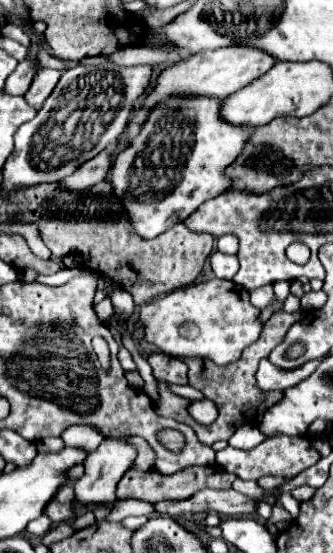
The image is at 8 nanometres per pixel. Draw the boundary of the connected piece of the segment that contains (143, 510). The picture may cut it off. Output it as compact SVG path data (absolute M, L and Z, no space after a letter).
M126 500L126 502L114 504L114 512L110 514L110 520L124 520L128 516L150 516L154 512L156 508L152 504L138 502L138 500Z

